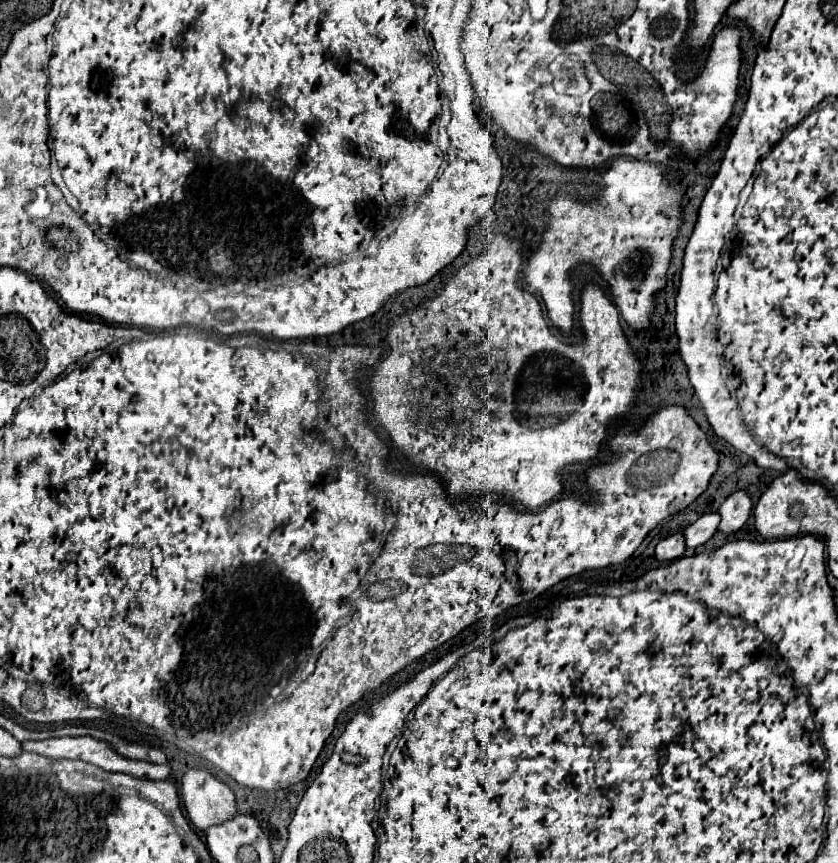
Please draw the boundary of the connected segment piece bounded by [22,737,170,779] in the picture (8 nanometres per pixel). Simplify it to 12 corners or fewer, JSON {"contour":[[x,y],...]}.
{"contour":[[94,737],[24,741],[24,751],[104,771],[166,779],[170,765],[118,755]]}

